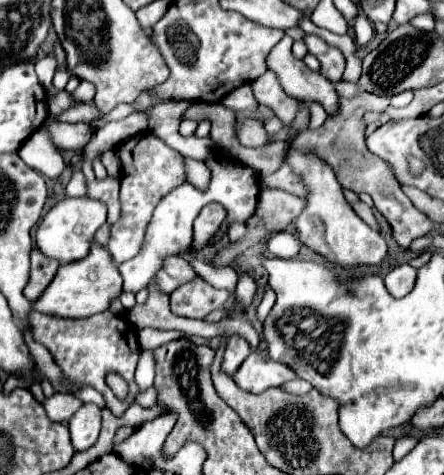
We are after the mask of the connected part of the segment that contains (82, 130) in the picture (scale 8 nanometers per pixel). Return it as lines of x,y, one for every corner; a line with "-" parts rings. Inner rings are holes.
45,122
45,126
51,132
53,142
61,150
79,150
89,142
89,124
77,122
77,124
67,124
67,122

